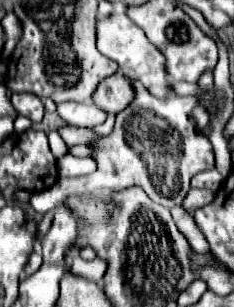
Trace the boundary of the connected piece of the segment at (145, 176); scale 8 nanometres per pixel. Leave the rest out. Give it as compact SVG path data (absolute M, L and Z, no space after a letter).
M133 82L133 86L137 96L131 106L117 114L113 132L93 144L97 148L93 154L97 160L97 170L79 178L61 178L51 190L47 188L33 192L31 206L37 214L43 216L45 212L63 204L71 194L79 196L97 190L117 192L135 184L141 186L153 202L171 210L183 204L189 192L189 180L195 174L215 166L215 154L209 138L189 120L189 112L199 104L197 96L155 98L139 82Z

